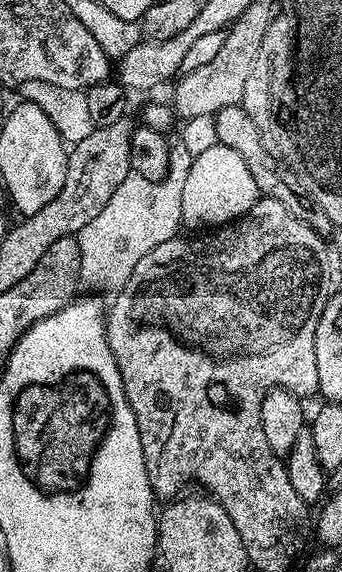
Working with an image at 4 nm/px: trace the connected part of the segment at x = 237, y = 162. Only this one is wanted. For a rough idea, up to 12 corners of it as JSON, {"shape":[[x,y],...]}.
{"shape":[[237,151],[194,154],[187,225],[222,227],[260,196]]}

